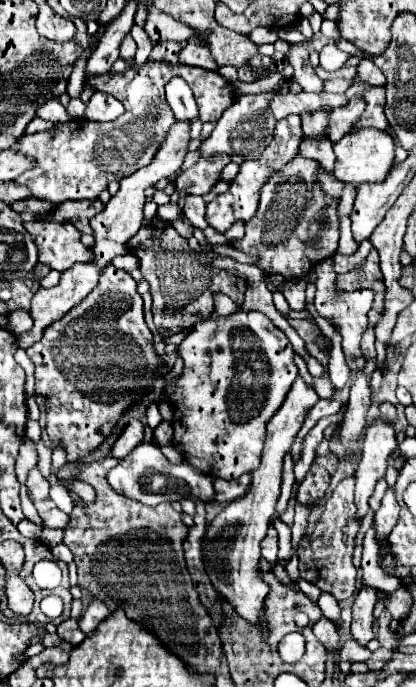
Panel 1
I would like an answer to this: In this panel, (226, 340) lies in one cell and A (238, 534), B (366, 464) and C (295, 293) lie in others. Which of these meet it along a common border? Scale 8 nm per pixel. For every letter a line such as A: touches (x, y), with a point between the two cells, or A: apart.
A: touches (267, 423)
B: apart
C: apart

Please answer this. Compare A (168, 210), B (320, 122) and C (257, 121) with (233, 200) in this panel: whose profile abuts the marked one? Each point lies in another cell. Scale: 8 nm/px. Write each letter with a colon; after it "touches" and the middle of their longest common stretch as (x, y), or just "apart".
A: apart
B: touches (301, 126)
C: touches (267, 145)

